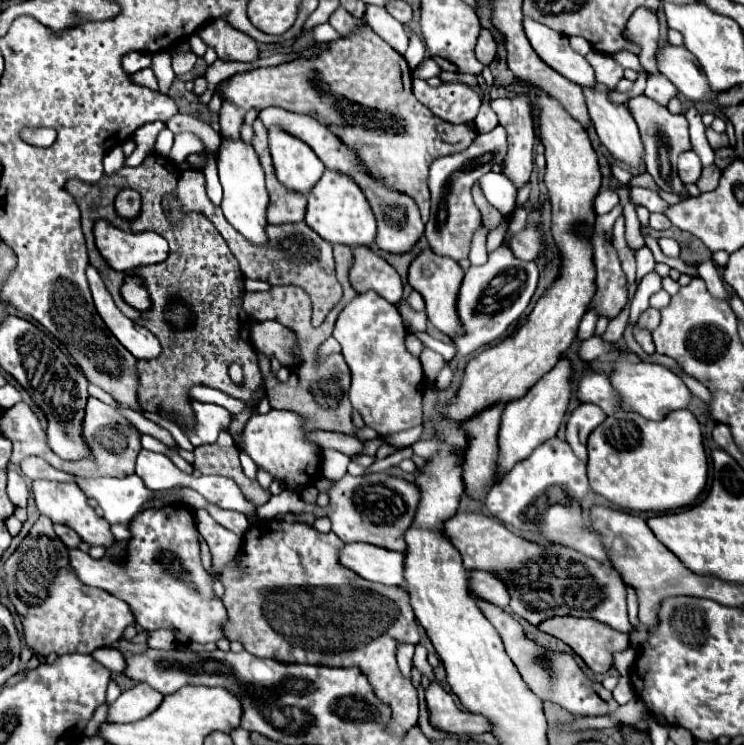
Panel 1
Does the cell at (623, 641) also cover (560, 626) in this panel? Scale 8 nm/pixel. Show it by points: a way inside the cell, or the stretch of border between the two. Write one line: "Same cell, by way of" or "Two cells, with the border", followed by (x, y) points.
Same cell, by way of (591, 639)

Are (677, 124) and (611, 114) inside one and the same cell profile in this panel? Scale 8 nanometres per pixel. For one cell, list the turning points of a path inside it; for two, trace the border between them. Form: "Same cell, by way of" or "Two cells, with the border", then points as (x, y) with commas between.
Two cells, with the border (626, 104), (633, 119), (635, 119), (643, 145), (645, 146), (645, 161), (648, 172)

